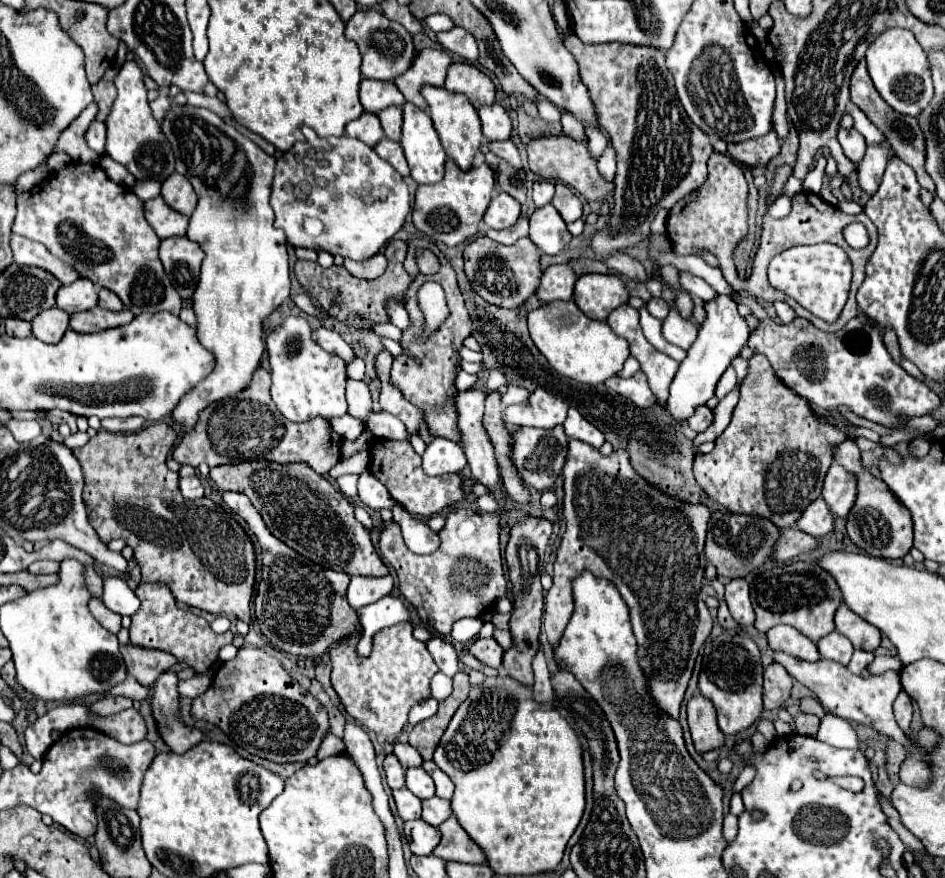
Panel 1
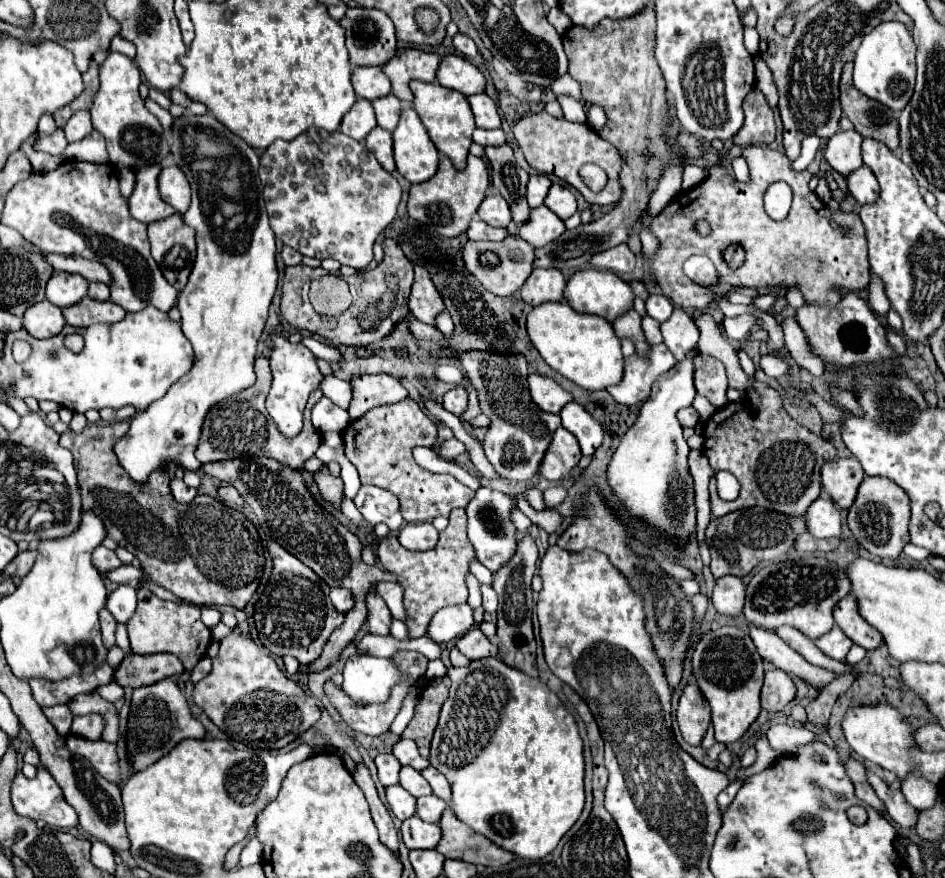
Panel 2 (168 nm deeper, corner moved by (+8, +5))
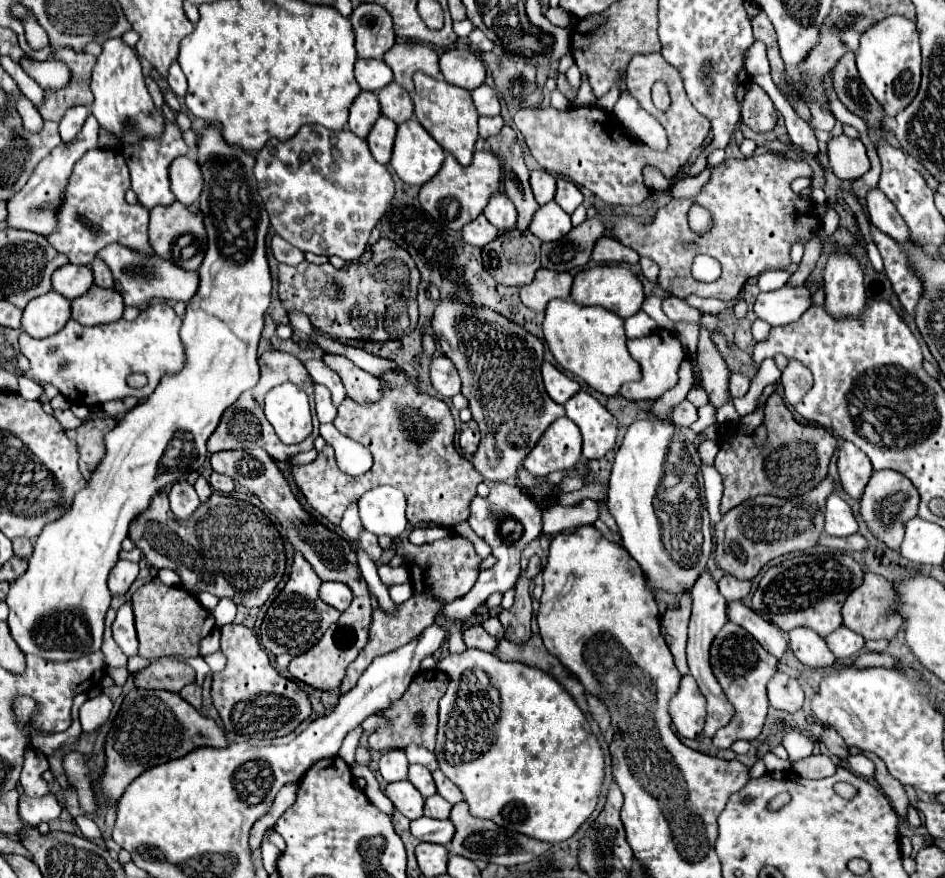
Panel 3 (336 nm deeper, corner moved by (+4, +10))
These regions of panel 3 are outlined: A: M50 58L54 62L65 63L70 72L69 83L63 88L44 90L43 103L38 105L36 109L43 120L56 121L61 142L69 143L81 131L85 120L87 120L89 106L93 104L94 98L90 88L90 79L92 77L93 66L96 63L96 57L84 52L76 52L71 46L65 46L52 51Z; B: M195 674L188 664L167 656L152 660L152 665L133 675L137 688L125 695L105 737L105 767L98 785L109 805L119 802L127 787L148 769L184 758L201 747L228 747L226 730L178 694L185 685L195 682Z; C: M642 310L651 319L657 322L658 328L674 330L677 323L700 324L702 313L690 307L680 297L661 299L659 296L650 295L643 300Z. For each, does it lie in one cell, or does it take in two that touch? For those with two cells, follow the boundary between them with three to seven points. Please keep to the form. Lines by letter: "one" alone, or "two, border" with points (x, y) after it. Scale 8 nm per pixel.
A: two, border (88, 107), (86, 105), (72, 106), (60, 118), (58, 123)
B: two, border (137, 688), (157, 689), (177, 692)
C: two, border (662, 299), (661, 307), (663, 312), (675, 324)

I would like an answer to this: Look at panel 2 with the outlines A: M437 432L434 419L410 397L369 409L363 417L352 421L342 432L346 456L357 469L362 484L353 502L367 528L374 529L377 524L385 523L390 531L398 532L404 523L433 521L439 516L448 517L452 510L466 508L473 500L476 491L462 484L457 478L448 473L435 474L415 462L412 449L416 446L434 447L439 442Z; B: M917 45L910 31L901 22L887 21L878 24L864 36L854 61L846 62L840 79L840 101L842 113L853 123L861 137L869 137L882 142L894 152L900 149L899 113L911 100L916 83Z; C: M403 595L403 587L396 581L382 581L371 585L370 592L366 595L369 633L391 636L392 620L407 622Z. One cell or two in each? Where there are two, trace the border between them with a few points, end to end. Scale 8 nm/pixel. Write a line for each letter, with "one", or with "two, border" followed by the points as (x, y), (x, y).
A: two, border (362, 485), (375, 484), (390, 491), (398, 500), (399, 511), (404, 522)
B: two, border (854, 61), (851, 73), (854, 85), (866, 95), (877, 99), (897, 112)
C: two, border (374, 585), (373, 590), (386, 604), (393, 619)

